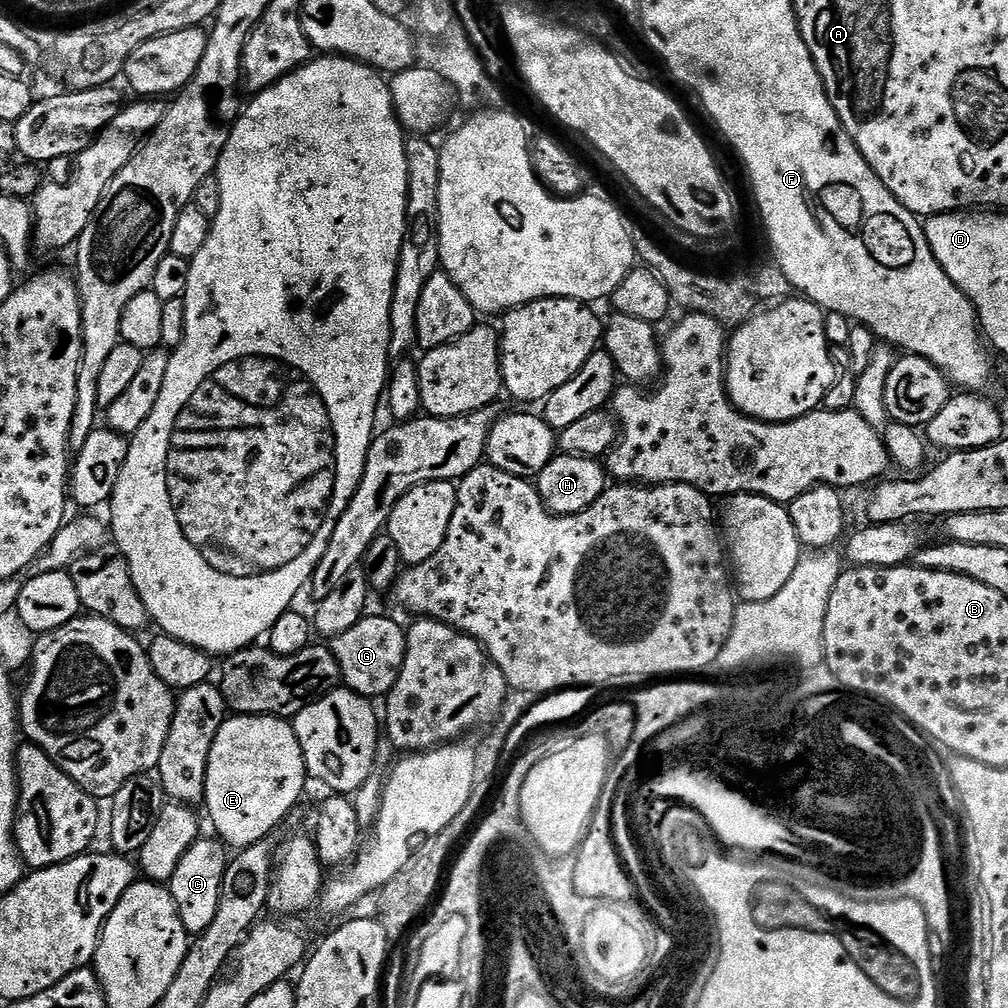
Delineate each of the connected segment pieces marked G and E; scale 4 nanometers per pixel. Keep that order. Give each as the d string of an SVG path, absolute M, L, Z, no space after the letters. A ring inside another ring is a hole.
M372 614L365 615L364 619L350 626L346 634L338 634L330 640L330 647L340 667L343 683L359 696L369 698L384 698L391 692L404 665L407 645L405 629L400 629L398 621L391 620L388 616Z
M232 714L218 730L210 750L203 807L208 808L208 816L216 827L215 835L229 849L249 848L273 835L271 832L291 814L292 807L299 802L304 792L304 783L309 783L309 780L304 751L296 737L295 727L287 719Z

